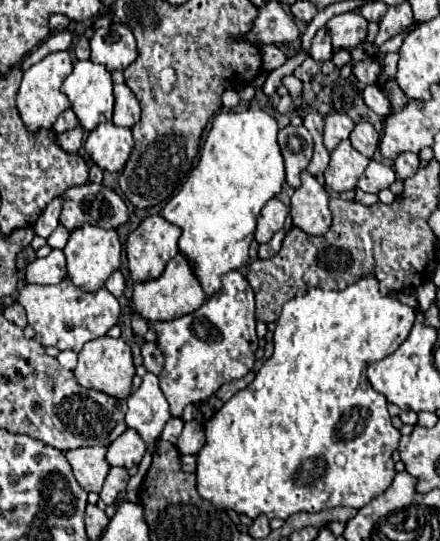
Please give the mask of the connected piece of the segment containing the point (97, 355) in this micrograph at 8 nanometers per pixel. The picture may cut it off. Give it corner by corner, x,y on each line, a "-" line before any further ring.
102,336
102,338
86,342
78,354
78,366
74,370
74,376
80,386
100,390
118,400
126,400
132,394
134,374
136,374
136,370
134,370
134,362
132,362
130,346
122,338
110,338
110,336

